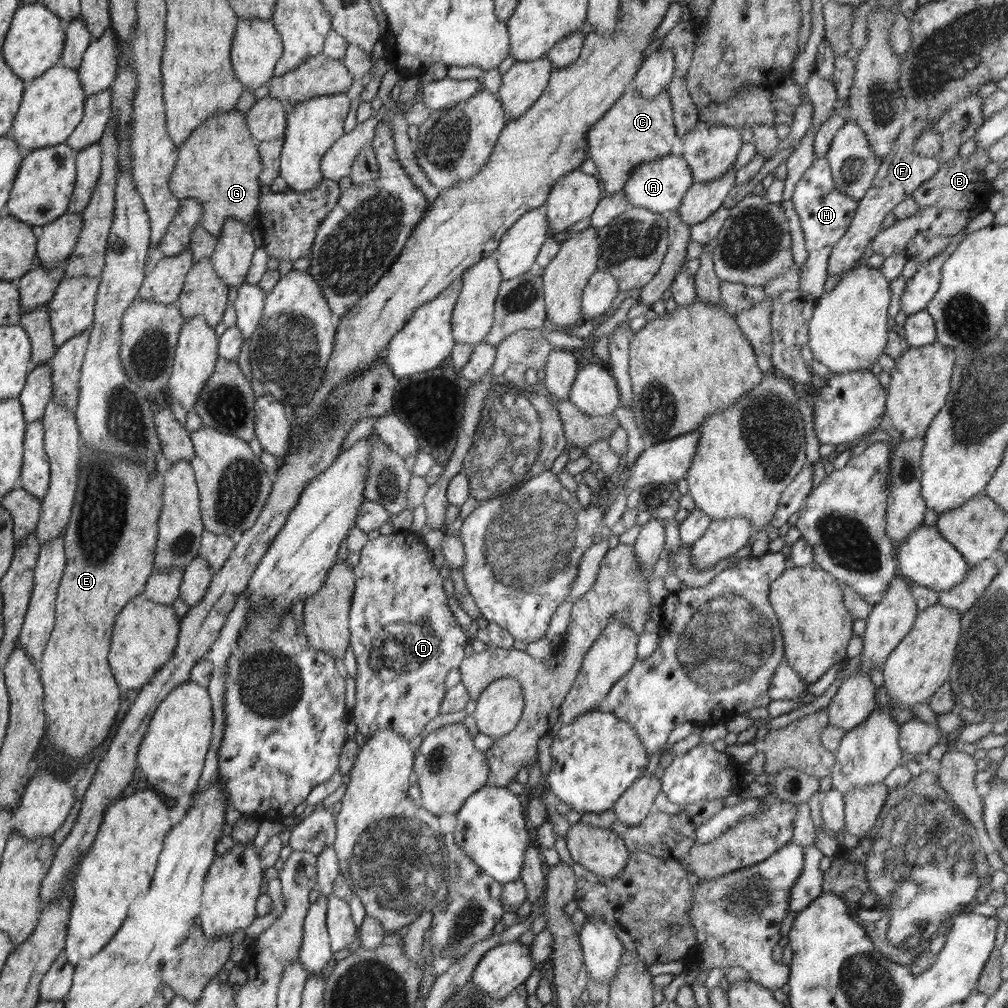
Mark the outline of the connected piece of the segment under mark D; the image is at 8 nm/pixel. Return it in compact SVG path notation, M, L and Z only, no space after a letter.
M400 531L397 533L388 534L387 536L380 535L375 540L370 540L362 548L360 561L358 565L353 568L355 574L355 589L352 598L352 606L350 608L349 631L350 644L357 660L357 676L355 678L356 685L356 704L351 715L351 722L357 726L357 731L369 739L378 729L392 727L398 734L404 737L406 742L414 744L420 732L424 730L424 726L430 722L439 713L441 702L446 694L446 687L444 680L448 676L448 672L452 668L459 668L464 658L464 647L470 640L465 635L464 628L456 623L456 619L448 606L448 596L445 594L442 587L442 576L439 570L434 566L434 559L432 551L422 544L421 538L412 531Z

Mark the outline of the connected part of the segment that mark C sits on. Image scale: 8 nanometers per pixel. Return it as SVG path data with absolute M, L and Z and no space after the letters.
M631 86L609 109L586 133L588 157L592 158L598 168L595 176L600 178L602 189L606 195L623 192L626 179L631 175L635 166L671 154L673 141L678 138L667 90L660 92L657 97L647 99Z

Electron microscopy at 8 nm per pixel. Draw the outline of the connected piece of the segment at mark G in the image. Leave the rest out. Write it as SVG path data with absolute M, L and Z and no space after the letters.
M235 108L226 114L216 112L208 118L208 126L200 124L179 146L174 170L170 173L170 190L180 200L195 198L203 206L200 225L219 238L227 218L238 219L245 225L256 218L261 193L257 181L262 170L260 157L255 140L246 128L245 116Z

